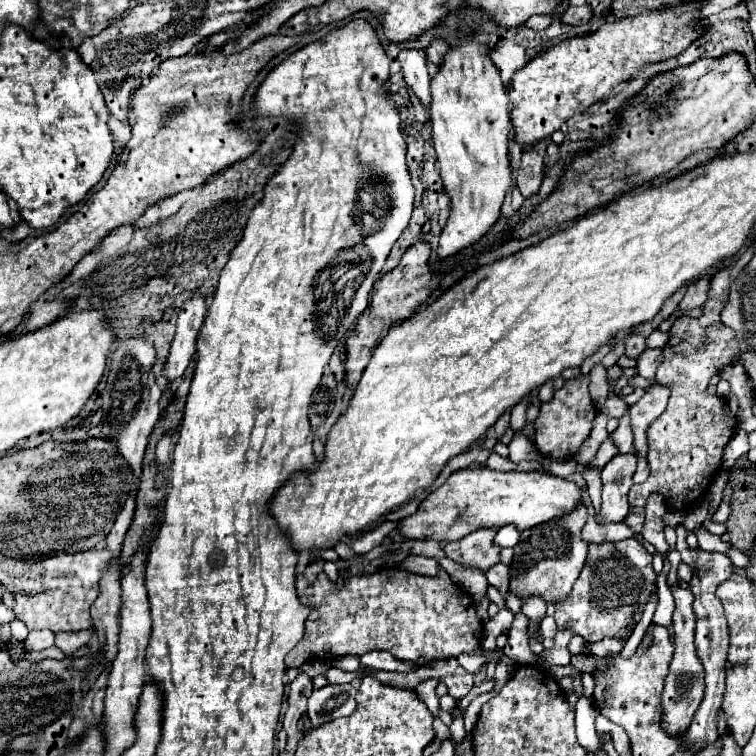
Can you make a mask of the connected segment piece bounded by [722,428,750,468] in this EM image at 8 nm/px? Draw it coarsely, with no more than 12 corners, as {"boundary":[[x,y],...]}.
{"boundary":[[736,430],[724,448],[722,466],[730,468],[750,450],[748,434]]}

